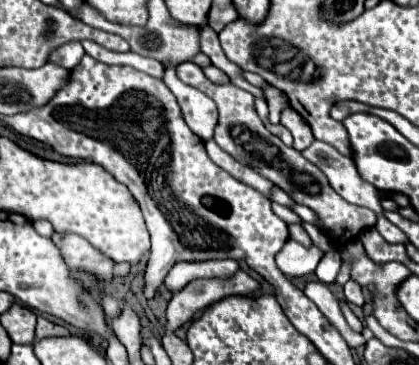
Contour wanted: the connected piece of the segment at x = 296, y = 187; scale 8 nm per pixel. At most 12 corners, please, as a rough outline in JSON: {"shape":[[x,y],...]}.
{"shape":[[195,63],[183,83],[217,103],[217,145],[317,215],[335,247],[377,223],[347,203],[293,147],[277,143],[253,95],[211,83]]}

